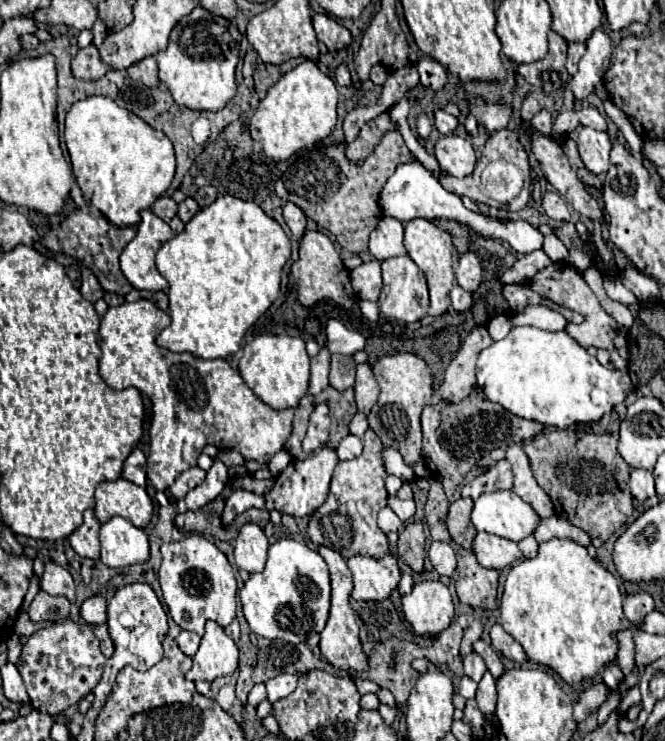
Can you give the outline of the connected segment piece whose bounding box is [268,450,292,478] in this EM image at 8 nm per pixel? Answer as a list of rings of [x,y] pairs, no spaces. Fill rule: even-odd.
[[[282,450],[282,452],[278,452],[278,454],[272,456],[272,460],[268,462],[268,468],[270,468],[272,476],[276,478],[276,476],[278,476],[290,462],[292,462],[292,456],[290,456],[286,450]]]

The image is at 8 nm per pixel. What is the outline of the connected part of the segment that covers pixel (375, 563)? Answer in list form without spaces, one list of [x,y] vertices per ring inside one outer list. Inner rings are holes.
[[[392,554],[382,558],[354,556],[348,560],[348,568],[354,578],[354,600],[386,600],[400,580],[400,568]]]

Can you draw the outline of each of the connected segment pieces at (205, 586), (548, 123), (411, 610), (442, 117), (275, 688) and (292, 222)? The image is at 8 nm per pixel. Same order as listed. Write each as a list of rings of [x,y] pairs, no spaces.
[[[192,534],[180,542],[162,544],[162,564],[158,582],[172,620],[182,628],[204,634],[206,620],[216,620],[222,628],[236,618],[236,578],[234,570],[214,542],[200,534]]]
[[[540,110],[532,120],[530,120],[530,130],[538,132],[542,136],[550,136],[552,130],[552,116],[546,110]]]
[[[416,582],[412,592],[402,596],[402,610],[416,634],[440,634],[454,618],[454,604],[448,586],[442,582]]]
[[[436,110],[436,114],[434,114],[434,124],[436,124],[438,132],[442,132],[442,134],[452,134],[452,132],[456,130],[456,126],[458,126],[458,120],[456,120],[454,116],[446,114],[444,110]]]
[[[282,674],[282,676],[276,676],[276,678],[268,680],[266,682],[268,700],[278,702],[278,700],[286,698],[290,692],[294,692],[296,684],[298,684],[298,674]]]
[[[286,202],[282,212],[284,212],[284,220],[286,220],[292,236],[294,238],[302,238],[302,234],[306,230],[306,216],[304,216],[304,212],[296,204],[292,204],[292,202]]]

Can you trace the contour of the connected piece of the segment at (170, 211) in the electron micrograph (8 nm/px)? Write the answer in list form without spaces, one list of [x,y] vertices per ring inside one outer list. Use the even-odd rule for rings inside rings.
[[[162,196],[162,198],[158,198],[158,200],[152,204],[150,210],[152,210],[158,218],[162,218],[164,222],[170,222],[170,220],[176,216],[176,212],[178,212],[178,204],[176,204],[172,198]]]

